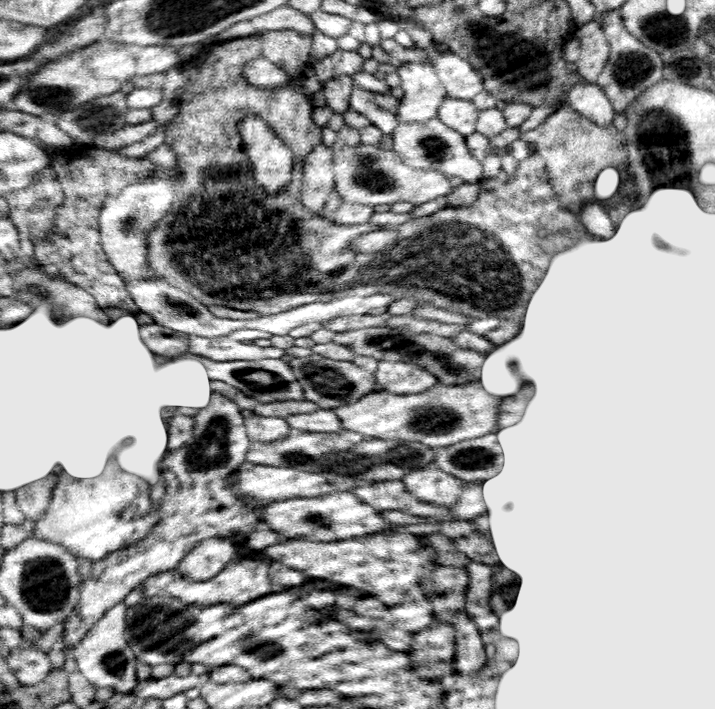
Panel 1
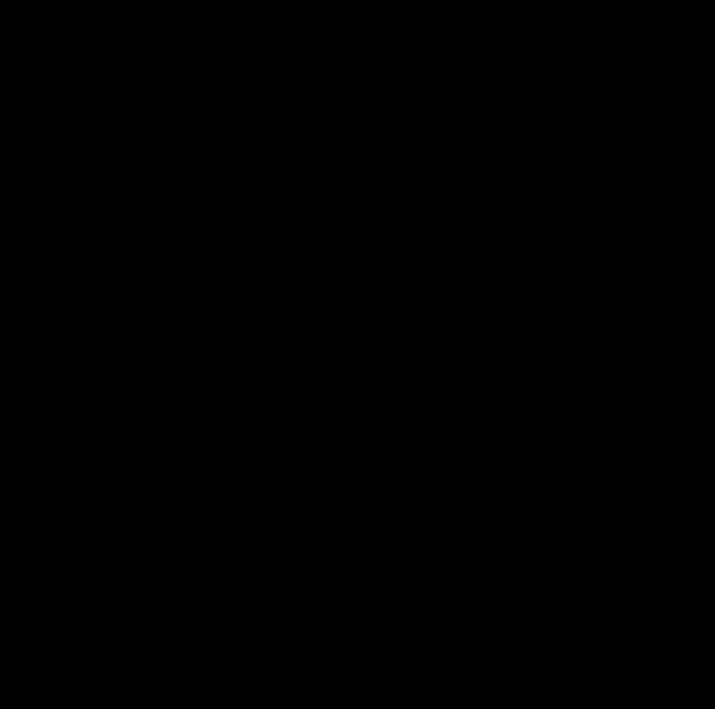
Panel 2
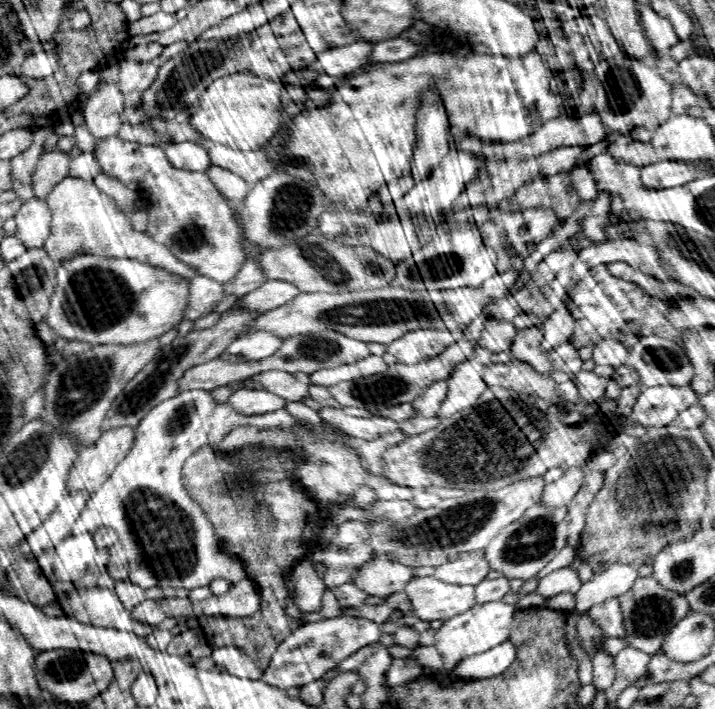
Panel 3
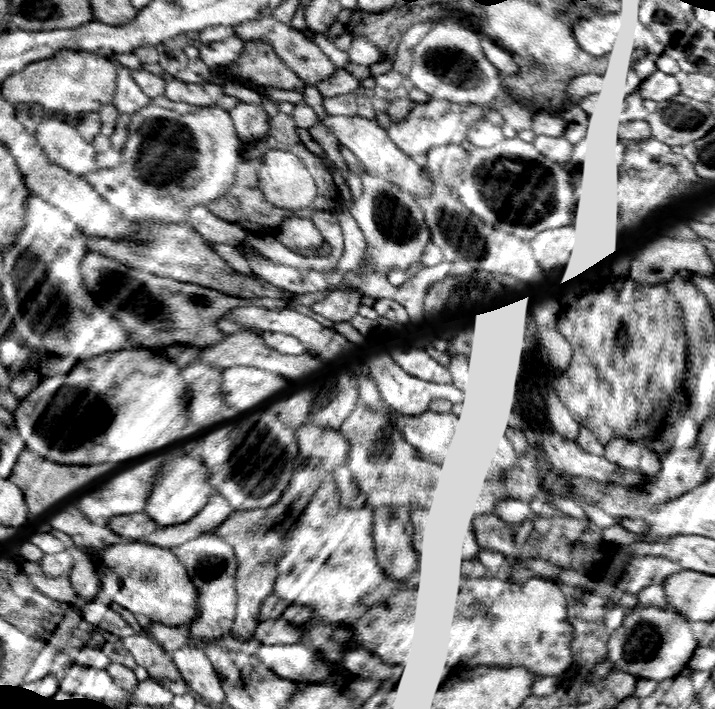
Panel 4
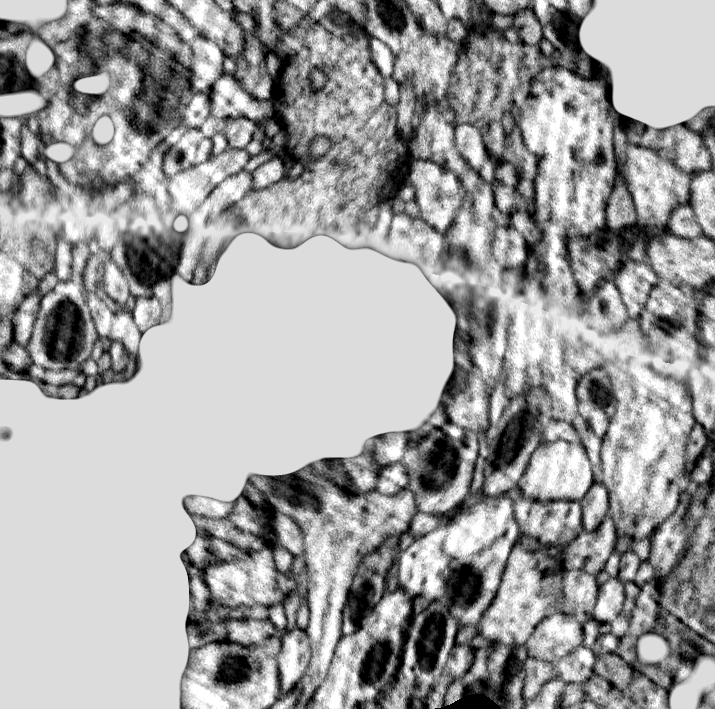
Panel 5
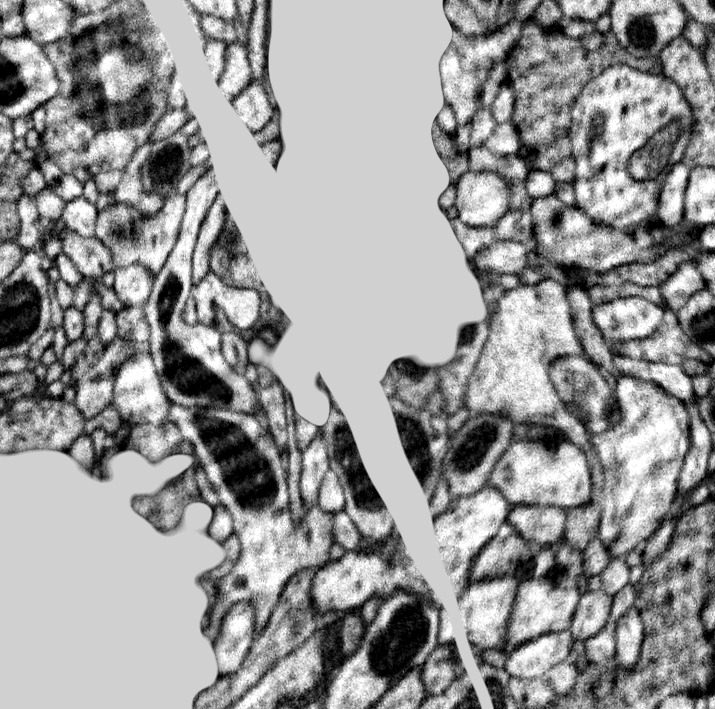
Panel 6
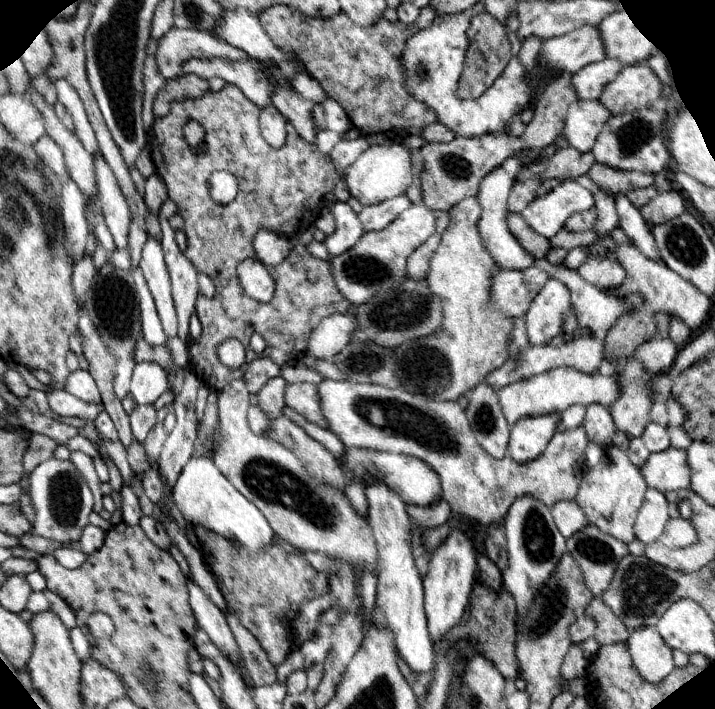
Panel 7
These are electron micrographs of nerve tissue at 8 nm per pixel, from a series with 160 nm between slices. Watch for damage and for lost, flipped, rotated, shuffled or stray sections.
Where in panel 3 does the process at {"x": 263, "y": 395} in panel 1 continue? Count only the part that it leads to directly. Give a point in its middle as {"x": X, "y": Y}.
{"x": 259, "y": 344}

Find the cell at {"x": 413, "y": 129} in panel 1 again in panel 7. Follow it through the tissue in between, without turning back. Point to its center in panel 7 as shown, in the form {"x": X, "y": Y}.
{"x": 147, "y": 382}

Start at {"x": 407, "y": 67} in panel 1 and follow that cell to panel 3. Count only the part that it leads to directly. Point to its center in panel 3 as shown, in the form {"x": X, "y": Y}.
{"x": 434, "y": 601}

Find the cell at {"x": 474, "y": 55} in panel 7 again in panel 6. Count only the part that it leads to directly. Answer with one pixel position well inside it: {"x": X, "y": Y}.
{"x": 648, "y": 161}

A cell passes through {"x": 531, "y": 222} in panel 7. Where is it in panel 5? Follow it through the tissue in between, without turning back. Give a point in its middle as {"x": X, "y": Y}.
{"x": 608, "y": 309}

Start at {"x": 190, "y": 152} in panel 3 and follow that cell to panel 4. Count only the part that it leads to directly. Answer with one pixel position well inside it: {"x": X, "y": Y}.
{"x": 135, "y": 527}

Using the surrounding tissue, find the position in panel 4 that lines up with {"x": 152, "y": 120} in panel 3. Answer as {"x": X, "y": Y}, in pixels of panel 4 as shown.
{"x": 110, "y": 563}

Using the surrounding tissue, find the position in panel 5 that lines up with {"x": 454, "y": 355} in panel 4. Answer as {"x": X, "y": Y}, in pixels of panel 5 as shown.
{"x": 353, "y": 213}

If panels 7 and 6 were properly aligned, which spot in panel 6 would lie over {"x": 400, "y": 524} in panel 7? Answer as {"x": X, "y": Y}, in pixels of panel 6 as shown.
{"x": 293, "y": 530}

